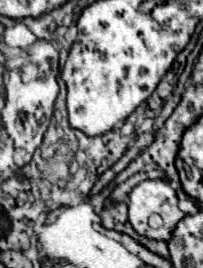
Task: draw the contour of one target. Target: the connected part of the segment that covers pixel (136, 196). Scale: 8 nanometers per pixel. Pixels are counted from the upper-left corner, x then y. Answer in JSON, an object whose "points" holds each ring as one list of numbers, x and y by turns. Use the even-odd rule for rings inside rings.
{"points":[[145,180,137,184,129,194,129,222,137,234,155,238,155,240,169,240,171,228,185,216,177,208,177,194,165,180],[157,212,163,218,161,228,149,226,149,216]]}

